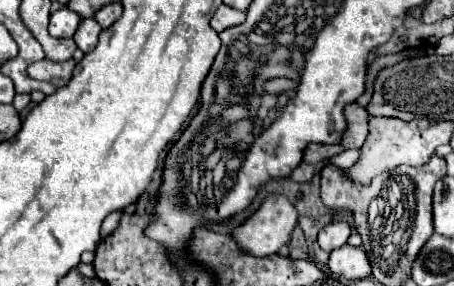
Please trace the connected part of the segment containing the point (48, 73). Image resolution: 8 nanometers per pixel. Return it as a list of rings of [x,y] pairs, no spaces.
[[[40,60],[40,62],[34,62],[34,64],[28,68],[28,74],[30,74],[30,78],[46,80],[46,82],[54,84],[56,88],[60,88],[60,86],[66,86],[66,84],[68,84],[74,66],[76,66],[74,60],[66,60],[66,62]]]

